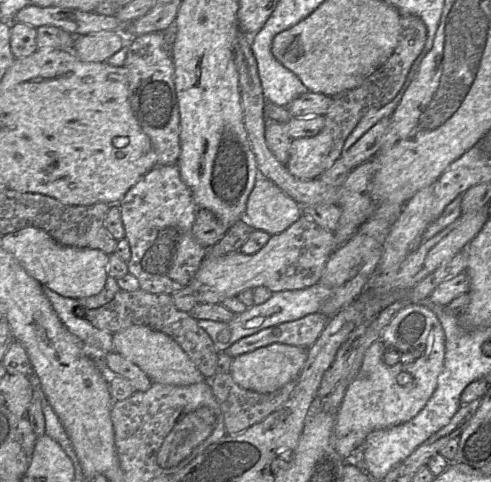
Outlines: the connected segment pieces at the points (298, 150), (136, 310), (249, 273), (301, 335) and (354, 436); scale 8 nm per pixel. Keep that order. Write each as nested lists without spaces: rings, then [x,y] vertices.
[[[401,15],[401,33],[391,56],[362,85],[332,97],[331,104],[324,114],[324,127],[317,135],[291,141],[289,159],[285,165],[288,171],[301,180],[312,180],[319,178],[329,169],[342,156],[345,141],[361,118],[369,111],[385,106],[399,93],[412,64],[423,50],[426,38],[427,28],[420,17]]]
[[[103,289],[94,296],[74,299],[80,303],[78,307],[82,307],[84,318],[93,327],[113,334],[134,325],[143,325],[165,333],[181,346],[205,379],[211,380],[216,375],[219,353],[210,336],[198,325],[197,320],[189,312],[180,311],[174,305],[171,294],[154,294],[141,289],[118,292]]]
[[[302,214],[289,228],[272,235],[255,254],[236,251],[211,257],[207,253],[189,285],[192,285],[199,303],[211,304],[222,304],[225,299],[236,297],[245,289],[258,286],[265,286],[273,293],[304,289],[319,282],[328,259],[337,248],[334,232]]]
[[[320,312],[300,319],[265,328],[246,336],[231,345],[225,352],[233,359],[241,354],[252,352],[273,343],[282,343],[310,348],[327,325],[329,318]]]
[[[412,303],[401,309],[383,330],[378,340],[366,351],[358,373],[346,390],[335,418],[333,437],[337,453],[343,459],[351,461],[370,433],[414,418],[434,393],[439,375],[444,369],[444,360],[445,333],[436,314],[420,303]]]

